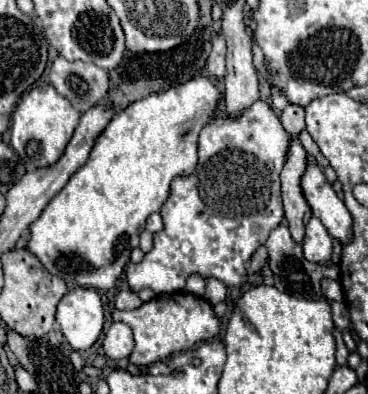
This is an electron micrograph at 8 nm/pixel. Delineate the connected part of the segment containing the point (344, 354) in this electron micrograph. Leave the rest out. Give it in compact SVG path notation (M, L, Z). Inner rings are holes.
M334 330L334 338L336 338L336 360L340 366L346 366L346 360L348 360L348 348L342 340L342 332L340 330Z

